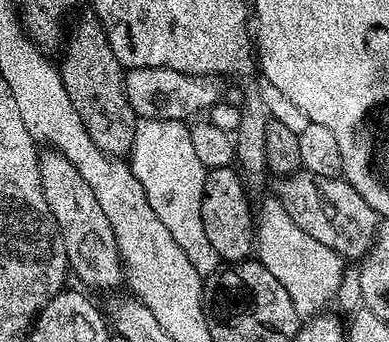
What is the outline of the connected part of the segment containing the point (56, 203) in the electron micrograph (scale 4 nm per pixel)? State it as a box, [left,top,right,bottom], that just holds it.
[40,148,124,290]

